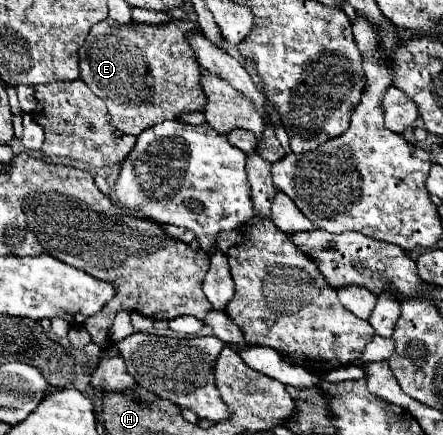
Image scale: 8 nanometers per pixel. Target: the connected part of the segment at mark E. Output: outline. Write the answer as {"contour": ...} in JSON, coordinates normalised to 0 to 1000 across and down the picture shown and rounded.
{"contour":[[[255,41],[219,51],[178,115],[178,166],[183,184],[242,239],[255,290],[282,308],[314,313],[323,299],[368,276],[404,276],[422,257],[463,253],[463,211],[454,202],[454,152],[422,92],[422,78],[445,74],[436,46],[368,51],[368,55],[264,55]]]}

